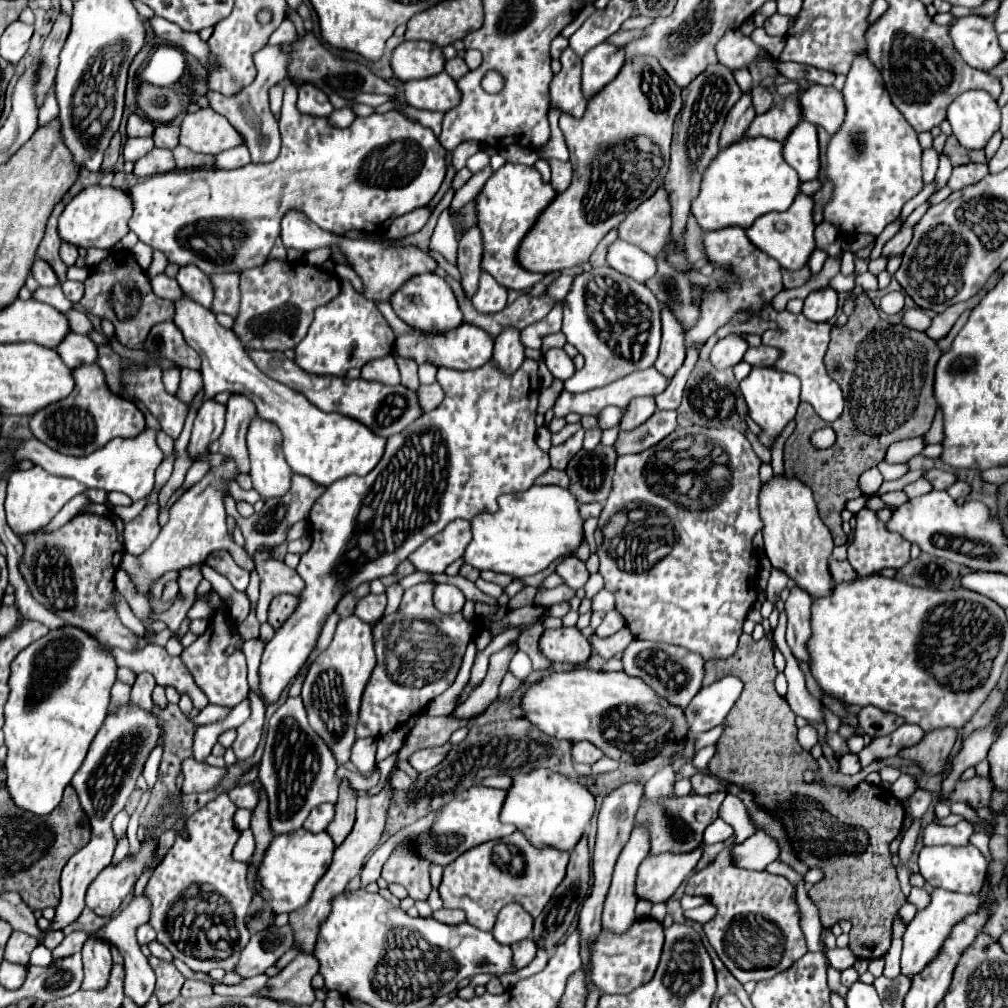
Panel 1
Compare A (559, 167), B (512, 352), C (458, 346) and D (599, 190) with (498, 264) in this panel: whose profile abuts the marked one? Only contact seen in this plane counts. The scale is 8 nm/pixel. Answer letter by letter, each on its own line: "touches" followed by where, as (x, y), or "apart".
A: touches (552, 188)
B: apart
C: apart
D: touches (526, 235)

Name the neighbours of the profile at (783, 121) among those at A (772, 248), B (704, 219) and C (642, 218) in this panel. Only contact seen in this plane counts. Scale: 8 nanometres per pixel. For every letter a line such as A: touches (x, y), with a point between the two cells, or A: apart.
A: apart
B: touches (764, 137)
C: apart

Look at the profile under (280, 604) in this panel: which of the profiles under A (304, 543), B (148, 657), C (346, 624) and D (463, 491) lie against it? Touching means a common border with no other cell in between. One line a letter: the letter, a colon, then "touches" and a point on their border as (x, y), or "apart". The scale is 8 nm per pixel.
A: apart
B: apart
C: apart
D: touches (289, 616)

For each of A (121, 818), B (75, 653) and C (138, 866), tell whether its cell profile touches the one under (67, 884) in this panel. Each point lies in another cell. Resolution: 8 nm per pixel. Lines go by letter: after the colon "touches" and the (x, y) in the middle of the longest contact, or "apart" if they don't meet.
A: touches (111, 825)
B: touches (88, 749)
C: touches (91, 884)

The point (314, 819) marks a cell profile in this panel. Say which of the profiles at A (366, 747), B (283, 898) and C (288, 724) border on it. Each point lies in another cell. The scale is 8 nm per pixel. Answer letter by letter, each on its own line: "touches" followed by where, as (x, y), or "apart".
A: apart
B: touches (313, 831)
C: touches (311, 810)

